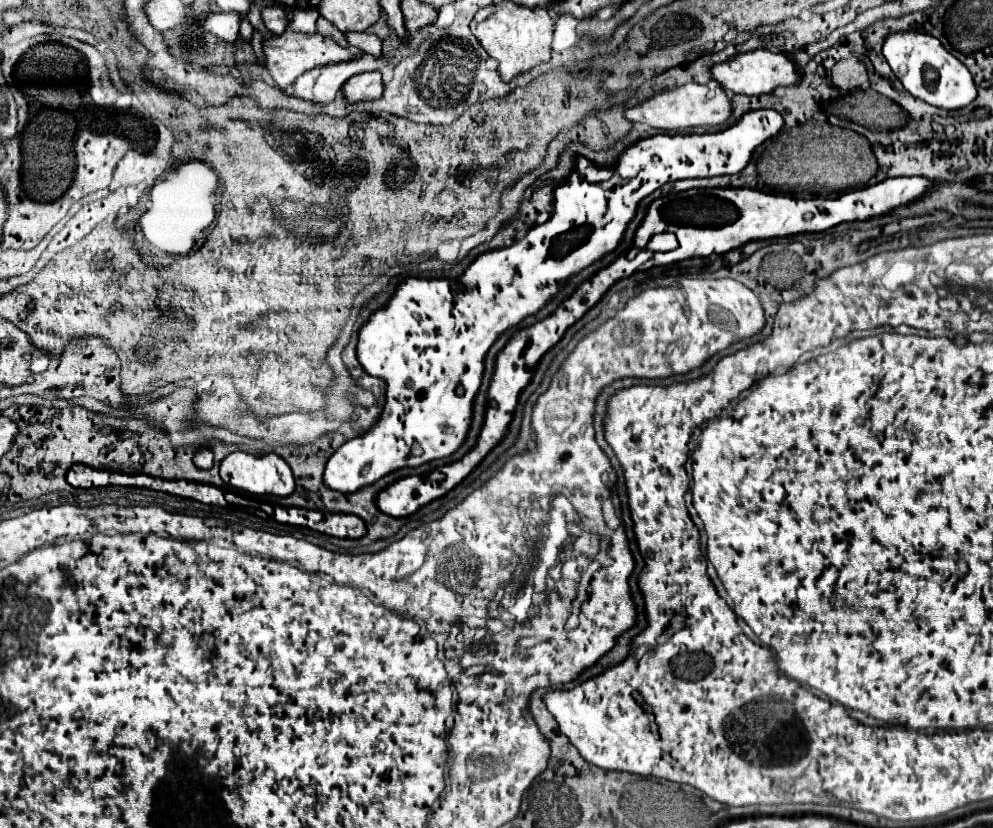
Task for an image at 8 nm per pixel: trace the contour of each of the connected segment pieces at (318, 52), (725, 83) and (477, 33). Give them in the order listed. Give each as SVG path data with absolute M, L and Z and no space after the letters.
M286 29L282 35L274 35L270 39L264 41L264 53L266 53L266 69L270 71L272 79L276 81L276 85L286 91L288 87L292 87L292 83L304 73L310 71L314 67L324 67L324 65L332 65L332 63L344 63L344 61L352 61L356 59L356 53L352 53L350 49L340 47L336 41L314 33L314 35L304 35L304 33L294 33L290 29Z
M756 49L756 51L740 53L740 55L724 61L724 63L714 65L712 75L726 91L744 93L744 95L764 95L764 93L772 93L780 85L798 83L800 69L784 53L774 53L774 51L768 51L768 49Z
M502 1L498 5L488 5L480 9L472 23L470 29L474 37L480 41L482 49L498 61L498 73L504 83L512 81L516 75L530 71L532 67L550 61L550 43L552 43L552 17L546 9L528 9L522 5L516 5L512 1Z

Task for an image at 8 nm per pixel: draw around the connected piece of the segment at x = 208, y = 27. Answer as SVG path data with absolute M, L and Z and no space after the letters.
M212 13L210 17L206 17L206 23L202 23L202 27L206 33L214 33L216 37L232 43L238 39L240 21L242 15L236 13Z

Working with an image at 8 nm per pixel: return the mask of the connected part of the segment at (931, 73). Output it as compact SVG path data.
M894 33L886 37L882 53L892 67L894 75L900 79L904 89L914 97L926 101L932 107L946 111L958 111L976 99L976 85L966 69L954 55L950 55L942 43L926 33Z

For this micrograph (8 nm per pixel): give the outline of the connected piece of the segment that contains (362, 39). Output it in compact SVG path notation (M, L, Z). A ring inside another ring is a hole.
M348 33L346 39L352 47L358 47L364 53L370 53L374 57L382 55L382 39L372 33Z

